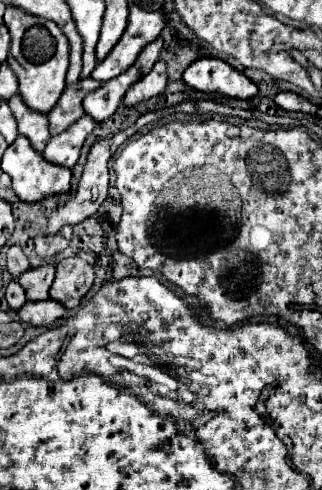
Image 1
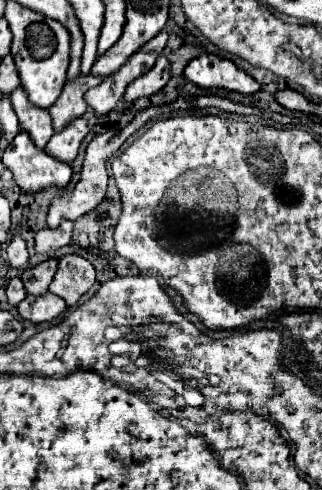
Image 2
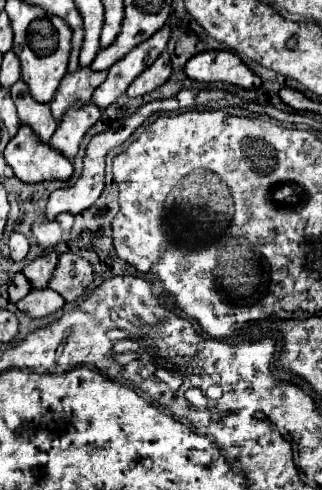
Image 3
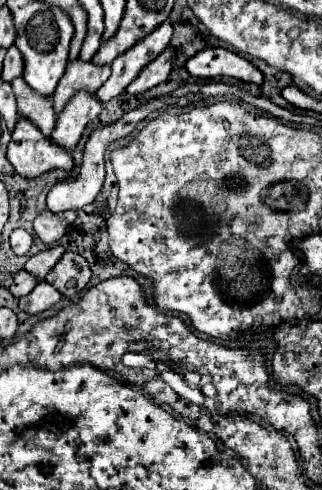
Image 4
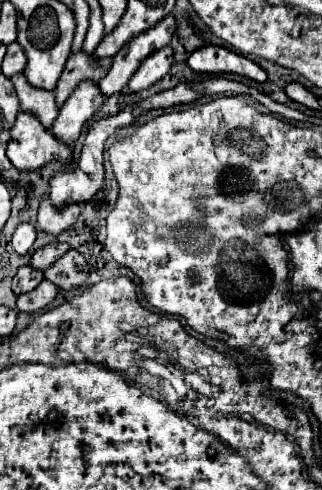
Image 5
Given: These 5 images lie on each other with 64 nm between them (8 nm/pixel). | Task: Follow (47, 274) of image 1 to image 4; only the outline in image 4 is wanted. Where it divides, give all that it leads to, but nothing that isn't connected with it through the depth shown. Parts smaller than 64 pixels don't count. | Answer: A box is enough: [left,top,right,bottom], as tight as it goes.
[24,246,66,280]

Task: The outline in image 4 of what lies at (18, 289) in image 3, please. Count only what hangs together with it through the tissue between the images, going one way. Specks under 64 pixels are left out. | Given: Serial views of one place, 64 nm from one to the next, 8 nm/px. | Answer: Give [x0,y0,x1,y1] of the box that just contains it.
[10,270,40,298]

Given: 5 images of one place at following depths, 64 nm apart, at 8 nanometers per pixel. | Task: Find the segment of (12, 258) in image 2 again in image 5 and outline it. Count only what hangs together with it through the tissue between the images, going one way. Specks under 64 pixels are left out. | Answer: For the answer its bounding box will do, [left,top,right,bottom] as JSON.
[12,224,36,254]

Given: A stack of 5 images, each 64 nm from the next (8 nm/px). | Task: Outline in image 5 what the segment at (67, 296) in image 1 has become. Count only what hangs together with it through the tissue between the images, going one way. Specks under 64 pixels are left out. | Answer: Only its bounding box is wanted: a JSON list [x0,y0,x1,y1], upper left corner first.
[44,248,88,292]

